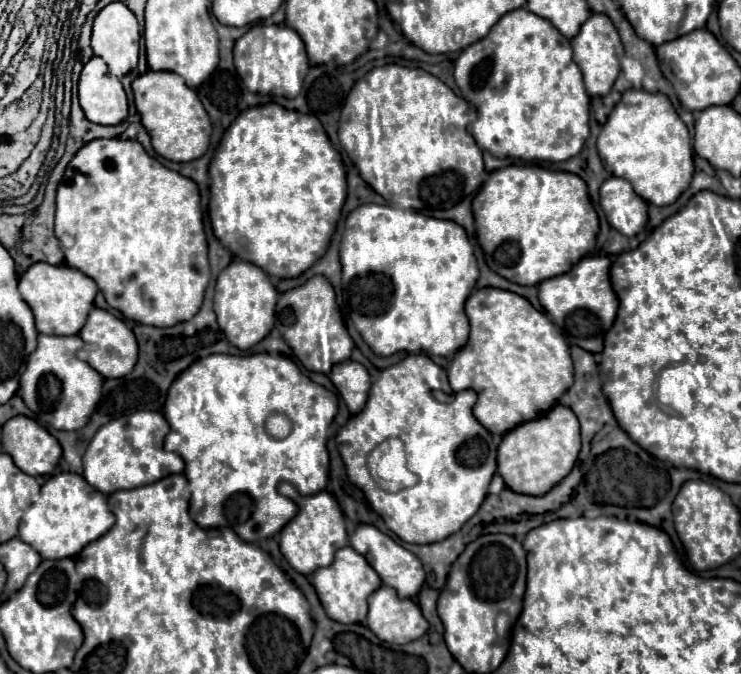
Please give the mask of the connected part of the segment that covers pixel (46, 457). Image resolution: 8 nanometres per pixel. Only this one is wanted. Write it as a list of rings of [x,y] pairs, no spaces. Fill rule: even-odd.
[[[27,416],[3,424],[3,452],[29,476],[47,476],[61,458],[59,442]]]

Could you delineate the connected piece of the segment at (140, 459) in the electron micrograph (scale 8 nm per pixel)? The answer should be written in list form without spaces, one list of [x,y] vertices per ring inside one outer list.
[[[139,410],[115,418],[113,422],[101,426],[93,436],[93,440],[89,442],[83,454],[83,478],[89,482],[89,486],[93,486],[93,490],[101,490],[101,494],[109,496],[117,490],[145,486],[169,474],[183,472],[185,468],[183,458],[163,448],[163,440],[167,432],[169,432],[169,424],[159,412]]]

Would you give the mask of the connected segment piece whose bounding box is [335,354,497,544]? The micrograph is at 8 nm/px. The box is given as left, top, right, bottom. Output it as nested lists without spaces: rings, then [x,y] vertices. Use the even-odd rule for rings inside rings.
[[[411,354],[399,364],[385,368],[377,382],[373,382],[369,400],[365,408],[355,414],[335,436],[339,454],[345,462],[349,480],[363,490],[365,498],[369,500],[371,508],[383,518],[389,530],[393,530],[403,542],[409,544],[433,544],[441,542],[447,536],[461,530],[461,526],[479,510],[487,496],[489,482],[495,474],[495,456],[497,446],[493,444],[491,434],[479,424],[473,416],[473,404],[477,394],[473,390],[463,390],[453,394],[447,374],[441,366],[437,366],[425,354]],[[387,438],[401,438],[405,442],[405,452],[409,460],[409,470],[419,476],[419,482],[413,488],[405,488],[401,492],[385,492],[377,488],[375,480],[369,476],[367,470],[367,454]]]

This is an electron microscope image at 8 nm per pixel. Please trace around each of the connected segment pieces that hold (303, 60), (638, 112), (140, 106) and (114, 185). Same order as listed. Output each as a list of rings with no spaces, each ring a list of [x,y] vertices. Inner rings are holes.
[[[257,24],[247,34],[243,34],[233,48],[235,68],[247,90],[255,94],[273,94],[295,98],[303,86],[309,70],[309,60],[305,44],[299,34],[285,24]]]
[[[627,90],[609,114],[597,138],[597,150],[607,172],[629,180],[633,190],[655,206],[673,204],[689,188],[695,170],[689,130],[665,94]]]
[[[145,72],[133,82],[135,106],[141,114],[141,124],[151,136],[153,150],[171,162],[189,162],[201,158],[209,148],[211,122],[197,96],[179,74]]]
[[[93,140],[69,162],[57,190],[55,236],[69,268],[93,278],[107,304],[147,326],[175,326],[197,314],[211,278],[197,184],[151,158],[135,140]]]

